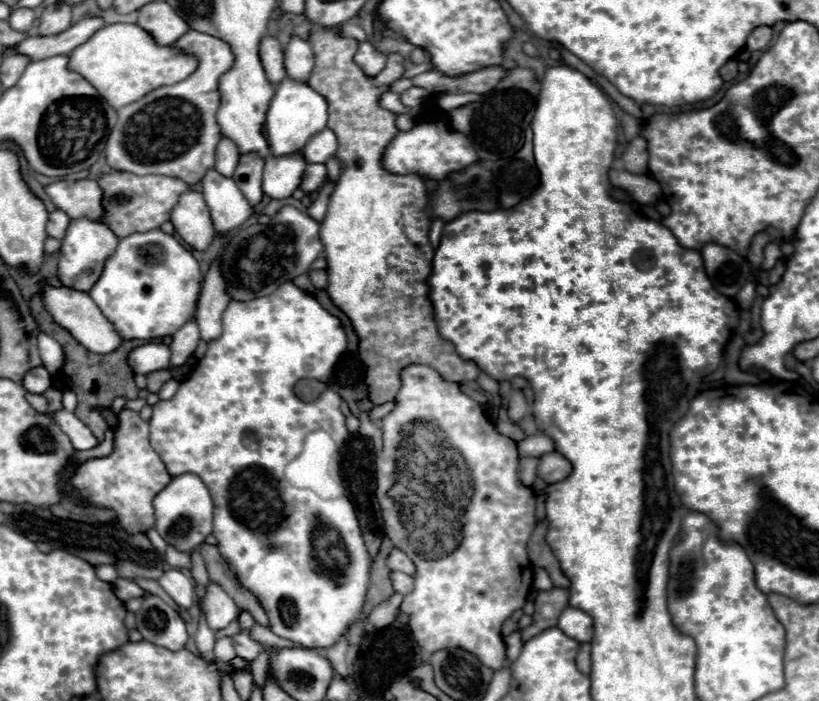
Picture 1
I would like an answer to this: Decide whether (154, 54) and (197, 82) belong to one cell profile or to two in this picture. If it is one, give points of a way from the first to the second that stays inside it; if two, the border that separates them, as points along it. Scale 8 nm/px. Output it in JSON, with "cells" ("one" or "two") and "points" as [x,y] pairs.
{"cells":"two","points":[[157,89],[158,87],[175,85],[186,79],[188,75],[191,75],[196,70],[197,59],[194,56],[182,53],[174,46]]}

